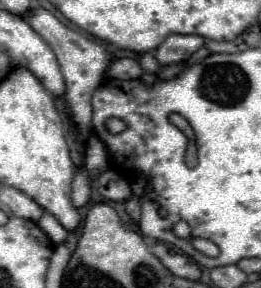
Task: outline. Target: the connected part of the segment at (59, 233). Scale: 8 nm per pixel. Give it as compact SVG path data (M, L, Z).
M45 212L43 218L41 218L37 224L39 224L39 228L43 228L45 234L53 240L53 244L65 242L65 238L67 238L67 234L69 234L67 230L63 230L63 226L59 224L59 220L57 220L53 214L49 214L49 212Z

